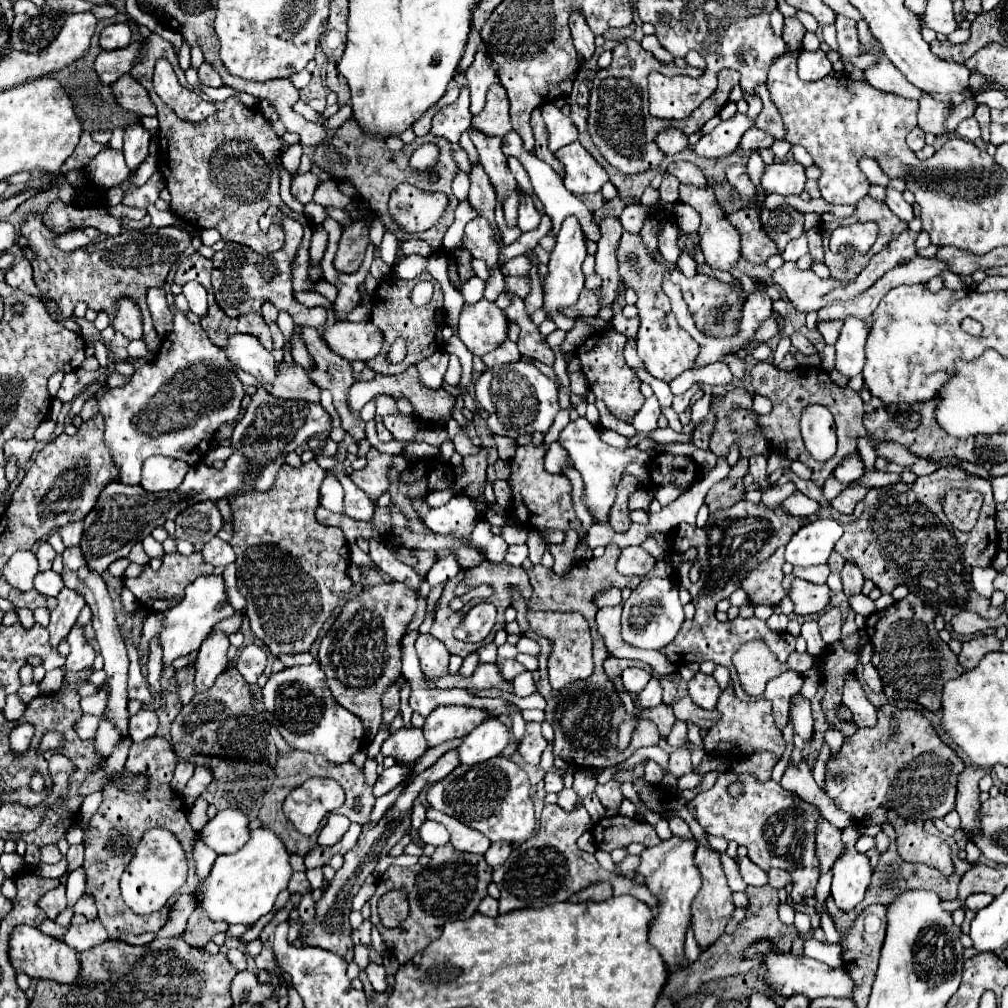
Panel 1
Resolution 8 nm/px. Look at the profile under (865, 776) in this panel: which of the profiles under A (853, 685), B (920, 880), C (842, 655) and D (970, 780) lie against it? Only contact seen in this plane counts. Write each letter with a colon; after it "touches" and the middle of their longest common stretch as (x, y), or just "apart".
A: touches (874, 722)
B: touches (924, 862)
C: touches (852, 734)
D: touches (956, 787)

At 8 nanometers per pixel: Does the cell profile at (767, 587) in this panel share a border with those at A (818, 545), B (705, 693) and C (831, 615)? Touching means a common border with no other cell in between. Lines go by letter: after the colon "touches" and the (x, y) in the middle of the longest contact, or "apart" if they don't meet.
A: touches (785, 553)
B: apart
C: apart

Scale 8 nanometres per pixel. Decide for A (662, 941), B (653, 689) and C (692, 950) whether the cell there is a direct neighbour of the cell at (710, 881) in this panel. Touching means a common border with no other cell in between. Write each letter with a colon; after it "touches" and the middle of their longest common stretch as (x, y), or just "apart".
A: touches (701, 883)
B: apart
C: touches (695, 937)

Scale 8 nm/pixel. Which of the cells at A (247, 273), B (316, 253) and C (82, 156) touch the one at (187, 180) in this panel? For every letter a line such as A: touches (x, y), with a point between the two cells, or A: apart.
A: touches (254, 250)
B: touches (310, 245)
C: apart

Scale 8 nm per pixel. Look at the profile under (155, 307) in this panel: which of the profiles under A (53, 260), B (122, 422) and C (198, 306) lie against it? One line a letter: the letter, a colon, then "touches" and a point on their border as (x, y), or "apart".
A: touches (149, 311)
B: touches (172, 324)
C: apart

